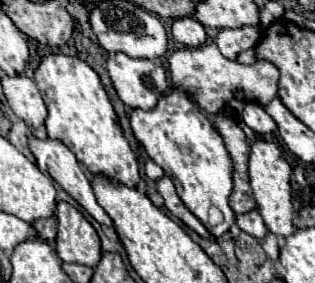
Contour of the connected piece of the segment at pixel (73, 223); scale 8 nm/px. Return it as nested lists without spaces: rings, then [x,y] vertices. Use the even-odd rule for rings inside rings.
[[[58,203],[56,253],[64,263],[96,267],[102,255],[100,237],[86,217],[68,203]]]

